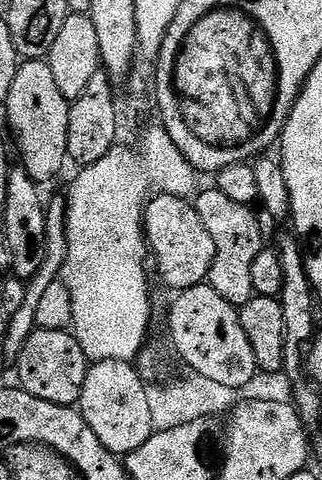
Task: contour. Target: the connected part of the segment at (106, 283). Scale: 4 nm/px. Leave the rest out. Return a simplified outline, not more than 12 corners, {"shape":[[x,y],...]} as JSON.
{"shape":[[159,123],[82,166],[61,280],[88,362],[148,344],[145,206],[201,174]]}

